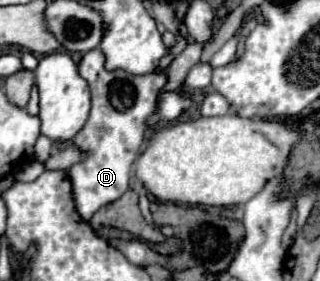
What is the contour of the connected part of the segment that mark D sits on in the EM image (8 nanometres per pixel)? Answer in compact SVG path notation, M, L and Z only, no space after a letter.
M99 48L83 54L79 60L79 74L89 82L91 112L85 128L75 136L73 144L87 152L87 158L69 168L73 182L75 208L83 220L89 220L103 204L111 204L123 196L131 184L131 166L139 154L145 136L145 120L157 112L157 94L167 82L163 72L133 76L123 70L107 72L105 56Z

